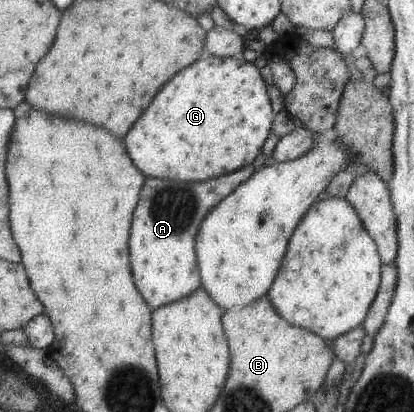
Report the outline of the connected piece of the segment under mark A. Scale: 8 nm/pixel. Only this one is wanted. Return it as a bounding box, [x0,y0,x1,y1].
[129,164,253,309]

